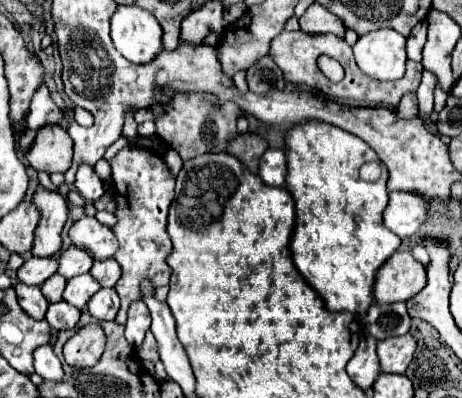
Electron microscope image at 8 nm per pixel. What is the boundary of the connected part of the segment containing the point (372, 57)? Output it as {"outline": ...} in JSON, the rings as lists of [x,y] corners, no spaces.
{"outline":[[[378,29],[360,35],[354,43],[358,67],[378,81],[396,81],[404,75],[406,39],[394,29]]]}

